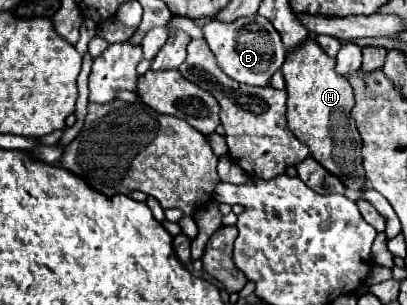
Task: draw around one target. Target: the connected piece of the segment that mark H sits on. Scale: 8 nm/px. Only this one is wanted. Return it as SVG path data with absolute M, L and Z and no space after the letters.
M309 38L287 54L281 68L287 82L287 122L291 132L309 148L309 154L333 176L345 182L345 188L361 192L367 188L365 170L361 174L361 136L351 118L355 104L351 84L335 72L335 60Z

